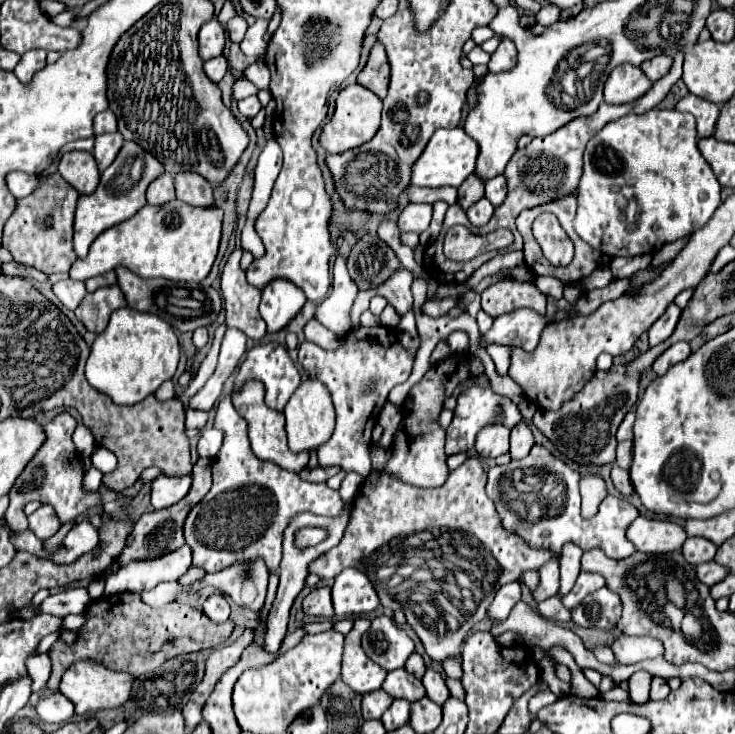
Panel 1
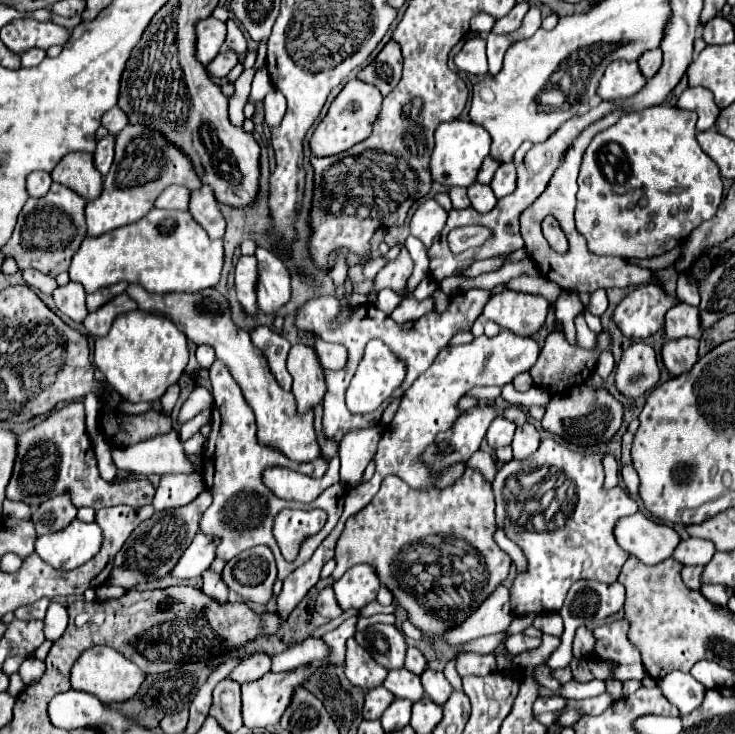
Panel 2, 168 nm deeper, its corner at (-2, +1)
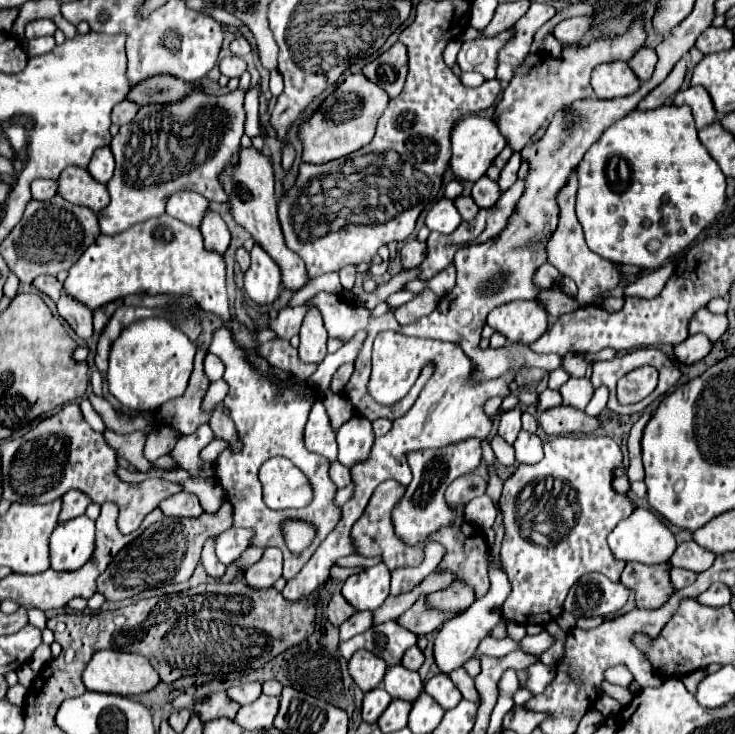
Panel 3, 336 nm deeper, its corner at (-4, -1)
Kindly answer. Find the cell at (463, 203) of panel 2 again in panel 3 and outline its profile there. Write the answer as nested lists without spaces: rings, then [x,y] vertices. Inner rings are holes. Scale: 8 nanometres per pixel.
[[[459,196],[455,200],[455,204],[459,204],[459,212],[461,212],[463,220],[467,220],[467,222],[473,220],[477,216],[477,212],[479,212],[479,206],[473,202],[471,196]]]

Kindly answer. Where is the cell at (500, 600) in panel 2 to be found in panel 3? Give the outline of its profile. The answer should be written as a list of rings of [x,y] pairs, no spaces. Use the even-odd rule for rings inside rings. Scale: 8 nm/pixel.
[[[499,566],[491,568],[489,578],[491,578],[491,590],[487,592],[487,596],[477,598],[473,602],[473,606],[469,606],[463,614],[459,614],[453,620],[449,620],[447,624],[443,624],[437,632],[433,656],[435,656],[435,664],[439,666],[439,670],[443,674],[449,674],[449,672],[461,668],[471,656],[475,656],[479,642],[501,622],[501,614],[497,612],[497,606],[501,606],[507,600],[507,592],[511,592],[511,584],[507,580],[507,574]]]

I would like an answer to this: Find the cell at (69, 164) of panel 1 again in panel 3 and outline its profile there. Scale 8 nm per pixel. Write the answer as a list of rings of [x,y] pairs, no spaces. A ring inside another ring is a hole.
[[[69,166],[59,176],[59,196],[67,202],[85,206],[93,212],[101,212],[109,204],[107,186],[91,178],[91,174],[79,166]]]

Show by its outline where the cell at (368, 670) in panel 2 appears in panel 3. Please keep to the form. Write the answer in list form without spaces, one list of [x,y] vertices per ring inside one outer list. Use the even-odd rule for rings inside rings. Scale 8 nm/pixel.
[[[357,650],[353,658],[349,660],[349,672],[355,680],[355,684],[363,690],[369,692],[377,688],[383,682],[387,664],[379,656],[371,654],[369,650]]]

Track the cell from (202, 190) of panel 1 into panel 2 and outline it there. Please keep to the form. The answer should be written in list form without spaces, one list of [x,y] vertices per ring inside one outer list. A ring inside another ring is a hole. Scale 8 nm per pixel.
[[[203,184],[201,188],[191,192],[189,212],[207,230],[207,234],[211,238],[223,238],[225,218],[219,210],[219,202],[213,196],[213,190],[207,184]]]

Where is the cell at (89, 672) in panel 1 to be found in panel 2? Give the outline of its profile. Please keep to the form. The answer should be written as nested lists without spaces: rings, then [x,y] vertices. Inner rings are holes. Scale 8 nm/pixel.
[[[109,646],[87,648],[71,668],[71,688],[93,694],[103,704],[125,702],[125,700],[133,698],[137,694],[139,686],[143,684],[143,680],[145,680],[145,674],[137,666],[133,666],[133,662],[125,660],[125,656],[121,656],[117,650],[113,650]]]

